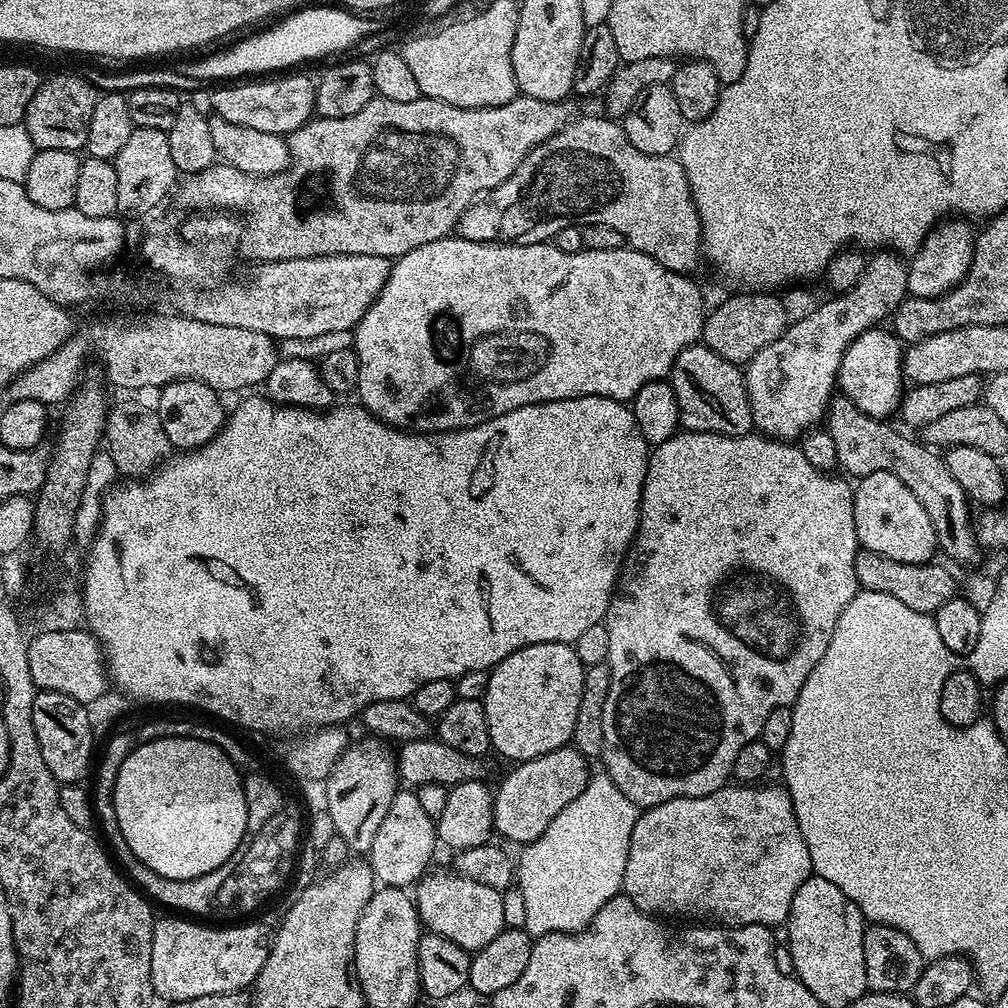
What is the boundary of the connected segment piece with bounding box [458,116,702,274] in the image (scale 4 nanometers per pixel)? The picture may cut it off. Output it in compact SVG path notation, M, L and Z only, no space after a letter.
M584 116L581 120L573 119L565 124L561 132L554 134L546 142L538 145L534 151L529 152L527 158L518 166L518 170L514 170L514 174L510 174L510 178L506 178L506 182L499 184L493 192L487 193L483 198L477 199L460 215L459 239L482 242L483 244L543 244L551 241L553 236L567 227L604 224L611 230L616 230L622 234L627 247L654 258L654 262L661 264L667 272L692 274L692 271L699 266L700 260L702 264L702 237L700 235L700 215L696 209L696 203L692 200L692 191L684 173L684 167L680 165L679 159L673 158L671 155L651 156L650 154L642 154L642 150L638 150L630 142L630 138L626 138L623 127L615 119L603 119L596 116Z

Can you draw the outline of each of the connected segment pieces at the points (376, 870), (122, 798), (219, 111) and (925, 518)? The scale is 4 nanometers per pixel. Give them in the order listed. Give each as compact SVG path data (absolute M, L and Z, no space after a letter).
M397 791L382 826L378 826L378 834L374 834L374 846L370 853L372 874L381 885L407 889L429 871L428 863L436 848L438 849L438 837L434 817L422 810L415 791Z
M167 736L154 742L146 742L135 748L126 758L126 762L122 762L122 770L118 770L118 778L112 791L114 814L118 814L118 826L122 830L122 838L126 838L126 846L130 846L130 850L134 850L136 857L146 866L150 866L150 870L154 870L160 876L174 878L175 880L198 878L198 874L212 872L218 866L222 866L222 862L232 860L238 852L236 847L243 842L244 836L246 837L248 832L244 786L241 773L236 773L235 767L237 768L237 765L232 757L227 756L218 746L214 746L210 742L195 740L189 736Z
M280 74L275 78L256 78L251 82L232 82L217 87L220 89L212 96L211 111L238 126L250 126L250 130L266 130L279 136L298 130L313 119L316 86L313 77L292 75L296 74Z
M875 472L869 476L859 477L852 494L854 506L854 526L856 539L861 549L882 554L886 558L894 558L894 562L910 562L911 564L926 564L937 555L938 545L934 526L930 526L930 518L926 510L922 510L922 502L910 494L910 486L889 472Z

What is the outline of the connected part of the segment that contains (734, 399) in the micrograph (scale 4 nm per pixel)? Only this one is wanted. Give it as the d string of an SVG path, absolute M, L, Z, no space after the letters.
M703 342L691 344L678 354L670 373L670 383L678 398L681 425L687 431L717 432L720 436L747 436L753 431L745 373Z

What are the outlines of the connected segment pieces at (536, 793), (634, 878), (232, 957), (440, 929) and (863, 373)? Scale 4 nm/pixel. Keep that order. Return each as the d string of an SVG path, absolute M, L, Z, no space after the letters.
M574 746L550 750L533 760L519 761L504 776L500 785L495 785L492 809L496 815L494 832L497 837L505 836L512 844L533 844L538 837L586 790L590 779L589 761Z
M736 782L714 790L714 794L674 798L643 809L634 822L634 834L630 834L623 895L629 896L641 912L660 918L697 916L700 919L697 921L715 922L720 926L783 925L792 909L794 894L798 894L798 886L802 886L813 871L810 850L798 826L787 788L767 784L745 786Z
M172 918L176 920L157 919L152 925L152 990L169 1002L202 998L206 994L239 992L255 985L256 976L268 957L270 932L260 924L240 924L237 928L207 928L204 922L192 918Z
M429 871L415 885L416 912L420 915L421 925L428 932L450 938L450 942L474 954L482 946L494 942L497 934L504 931L503 898L501 892L490 886L482 886L482 882L466 880L463 876L448 872Z
M877 326L866 330L858 338L854 338L854 342L850 342L850 346L842 358L838 381L838 388L843 396L850 398L850 402L854 402L854 406L858 406L858 410L862 410L862 414L872 416L875 420L891 417L891 412L895 413L901 407L902 393L906 388L901 341L897 340L891 331L883 332L882 329L883 327Z

